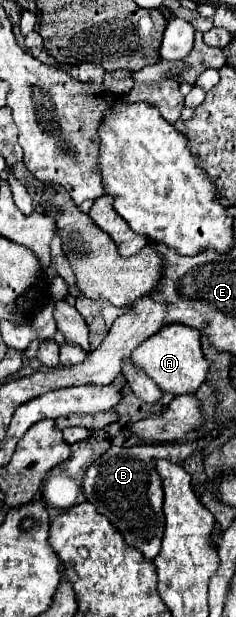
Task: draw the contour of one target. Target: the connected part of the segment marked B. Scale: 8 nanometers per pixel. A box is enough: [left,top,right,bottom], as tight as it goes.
[82,434,210,562]

